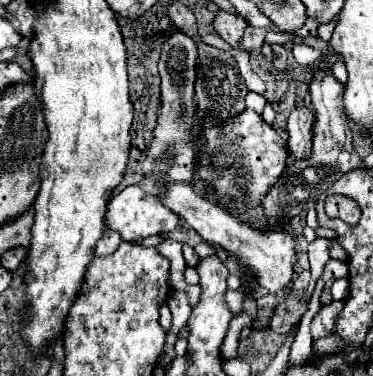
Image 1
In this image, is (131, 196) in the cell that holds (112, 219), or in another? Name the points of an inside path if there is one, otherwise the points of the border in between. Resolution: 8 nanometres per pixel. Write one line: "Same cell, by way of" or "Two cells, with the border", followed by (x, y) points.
Same cell, by way of (122, 219)

